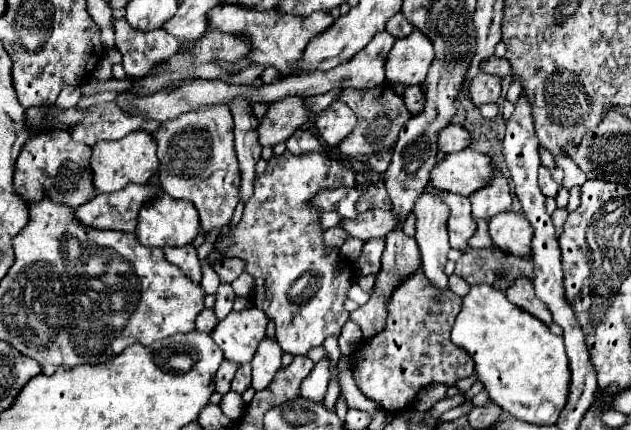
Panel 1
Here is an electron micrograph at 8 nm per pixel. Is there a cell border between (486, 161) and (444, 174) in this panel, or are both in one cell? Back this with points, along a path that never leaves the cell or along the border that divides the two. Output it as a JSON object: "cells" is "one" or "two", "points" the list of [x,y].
{"cells":"one","points":[[461,160]]}

